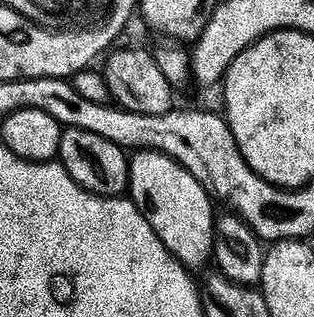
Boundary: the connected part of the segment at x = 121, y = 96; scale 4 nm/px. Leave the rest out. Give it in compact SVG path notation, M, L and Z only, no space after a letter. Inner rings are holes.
M171 49L156 59L147 51L121 51L108 56L107 69L104 77L107 80L110 94L116 102L127 105L128 110L146 115L165 115L175 107L173 89L168 81L183 81L189 77L189 57L177 50ZM131 99L134 101L127 103ZM123 101L123 102L121 102Z

